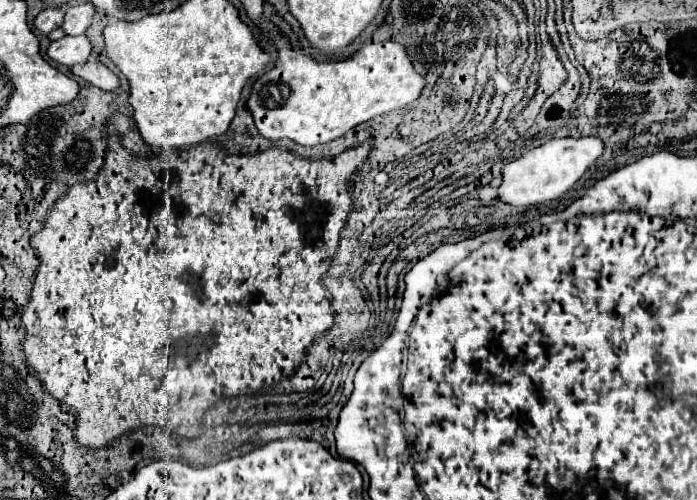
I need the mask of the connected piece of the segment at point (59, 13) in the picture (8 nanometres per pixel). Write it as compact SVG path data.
M49 7L45 11L41 11L37 17L35 17L35 27L41 31L41 33L51 33L53 29L59 29L63 25L63 17L65 17L65 9L61 7Z

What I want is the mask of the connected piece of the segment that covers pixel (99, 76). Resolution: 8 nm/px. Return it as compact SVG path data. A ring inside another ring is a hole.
M89 59L87 63L83 65L73 65L71 71L75 75L79 75L81 79L89 81L91 85L99 87L99 89L105 89L105 91L115 91L119 87L119 77L107 67L103 65L101 61L97 59Z

